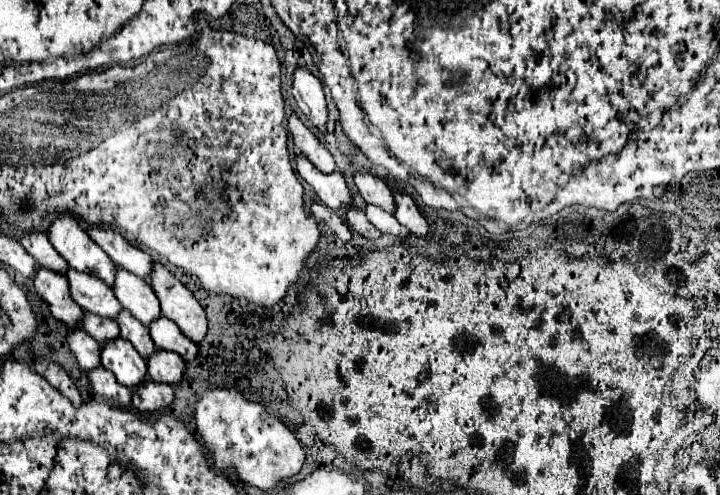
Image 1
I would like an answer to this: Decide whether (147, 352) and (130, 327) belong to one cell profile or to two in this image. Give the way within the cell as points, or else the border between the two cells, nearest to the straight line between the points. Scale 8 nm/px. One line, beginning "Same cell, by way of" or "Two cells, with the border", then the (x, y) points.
Same cell, by way of (136, 339)

